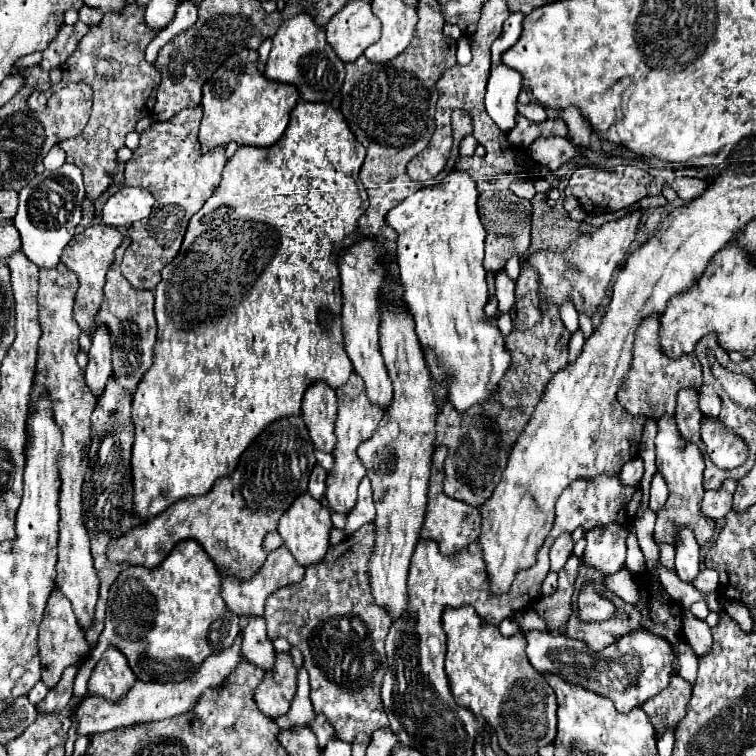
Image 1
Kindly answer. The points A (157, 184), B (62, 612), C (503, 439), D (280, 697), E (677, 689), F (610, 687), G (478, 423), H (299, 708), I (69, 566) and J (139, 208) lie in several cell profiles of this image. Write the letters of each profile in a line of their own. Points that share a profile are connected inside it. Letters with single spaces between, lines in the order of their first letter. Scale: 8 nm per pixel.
A
B
C G
D
E
F
H
I
J

